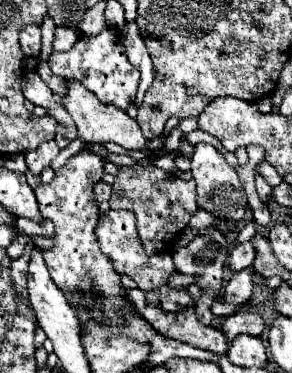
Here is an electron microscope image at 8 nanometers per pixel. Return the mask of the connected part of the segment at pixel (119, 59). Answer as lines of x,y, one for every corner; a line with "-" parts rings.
106,28
104,32
100,32
96,36
82,34
68,52
52,52
48,56
48,64
50,64
54,74
80,80
104,104
130,106
136,98
140,70
128,62
126,48
120,42
120,36
110,28

